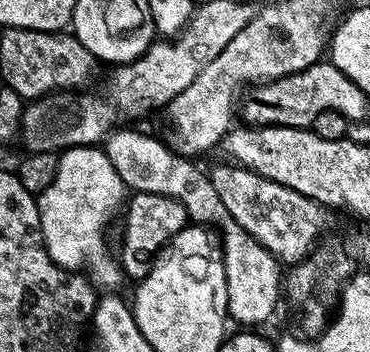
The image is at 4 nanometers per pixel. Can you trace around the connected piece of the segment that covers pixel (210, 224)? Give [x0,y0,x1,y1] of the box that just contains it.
[104,128,284,328]

